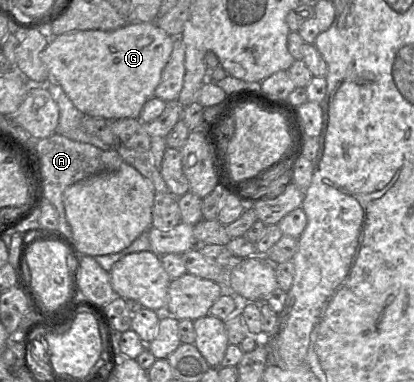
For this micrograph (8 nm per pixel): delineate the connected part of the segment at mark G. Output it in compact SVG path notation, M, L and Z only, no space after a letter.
M130 21L114 31L71 31L52 37L41 52L40 59L49 71L51 81L58 83L75 107L84 115L109 120L138 119L145 103L154 97L163 69L171 56L174 37L159 28L155 22Z

